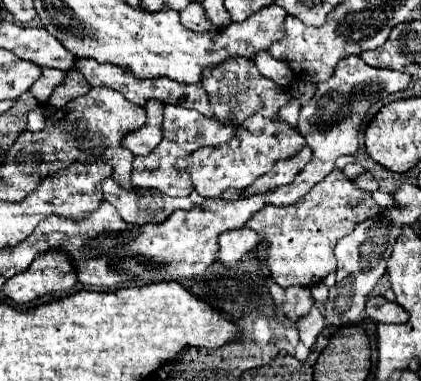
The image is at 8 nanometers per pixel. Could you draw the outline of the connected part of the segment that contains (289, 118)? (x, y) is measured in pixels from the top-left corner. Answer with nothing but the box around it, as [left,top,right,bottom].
[277,97,301,127]

